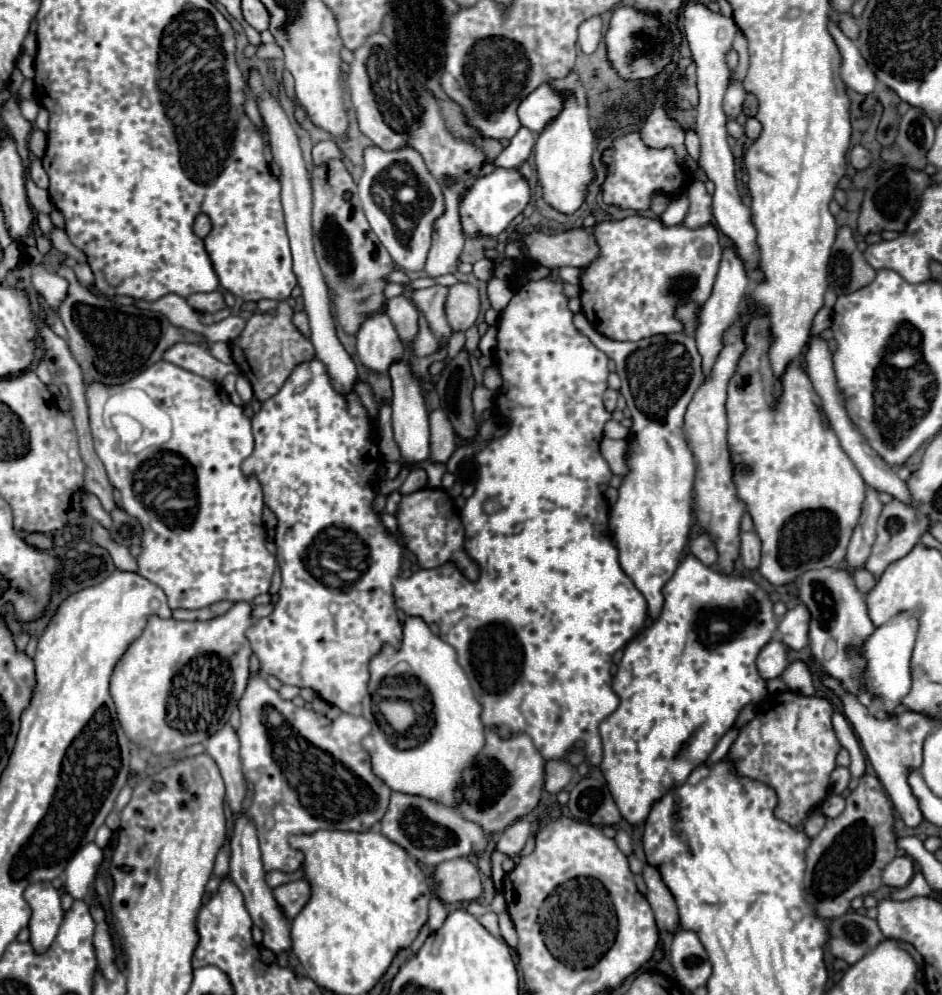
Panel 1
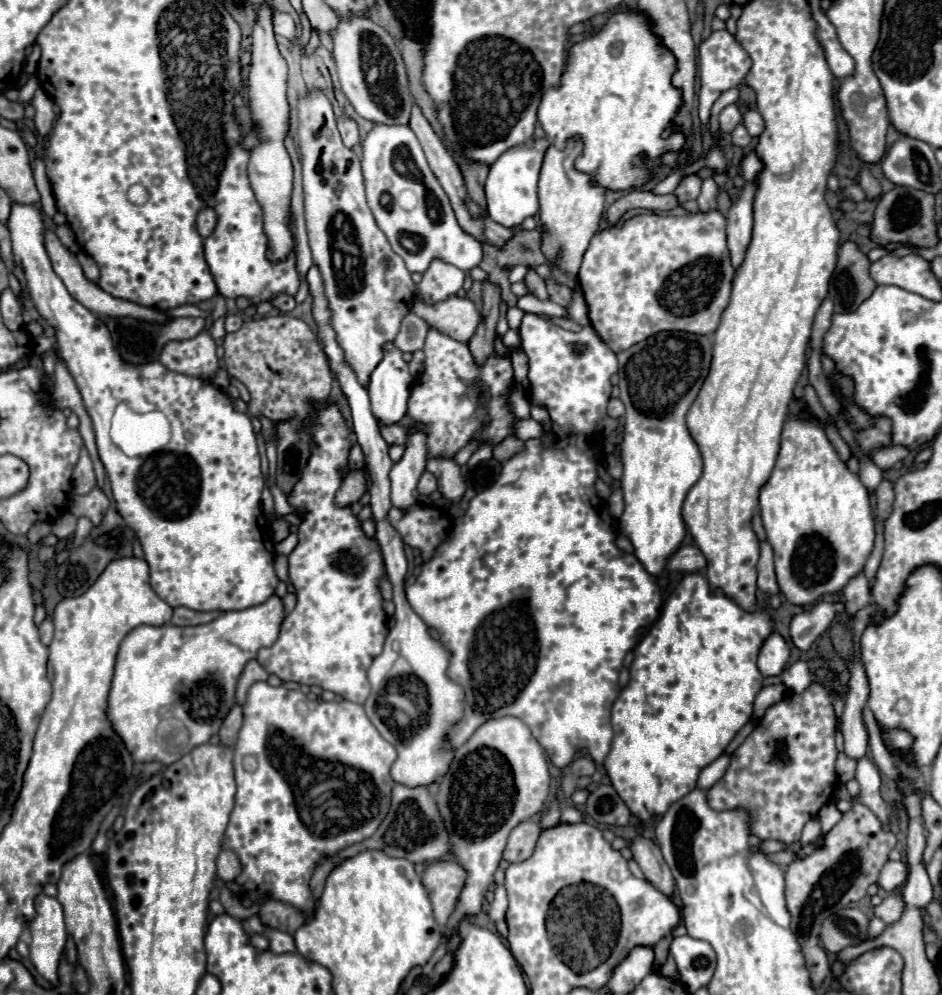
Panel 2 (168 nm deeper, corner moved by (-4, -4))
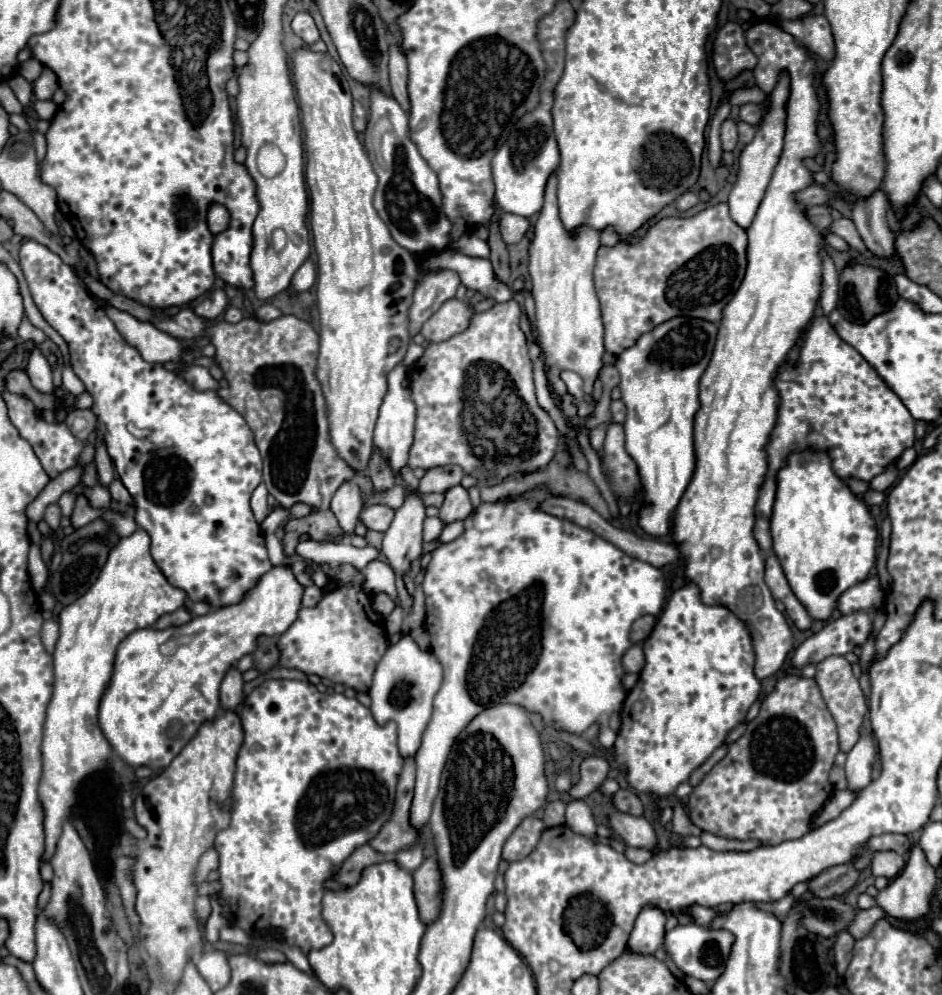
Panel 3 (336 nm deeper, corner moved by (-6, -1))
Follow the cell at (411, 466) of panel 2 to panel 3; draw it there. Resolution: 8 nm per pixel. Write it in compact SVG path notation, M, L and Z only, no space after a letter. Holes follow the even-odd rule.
M408 488L406 496L404 496L404 504L396 510L396 516L390 524L390 528L386 530L384 534L384 544L382 544L382 552L386 554L386 558L390 560L390 566L394 568L396 572L396 586L398 586L398 596L400 596L400 604L404 608L404 612L410 610L412 606L412 598L408 596L404 584L402 584L402 576L408 574L410 570L410 560L414 558L420 558L422 556L422 522L424 522L426 514L424 514L424 506L422 506L422 498L412 490Z

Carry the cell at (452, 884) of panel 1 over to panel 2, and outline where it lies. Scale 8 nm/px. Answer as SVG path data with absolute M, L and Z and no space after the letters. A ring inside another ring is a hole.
M434 861L422 873L422 883L428 891L434 919L438 925L444 925L456 907L460 889L464 887L466 873L456 861Z

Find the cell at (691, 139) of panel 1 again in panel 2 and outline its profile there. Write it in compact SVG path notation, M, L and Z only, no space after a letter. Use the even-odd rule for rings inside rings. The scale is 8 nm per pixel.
M726 29L714 31L708 39L704 39L700 45L700 81L701 88L699 92L699 108L698 115L702 121L702 131L708 131L708 119L710 119L710 109L714 105L714 101L728 89L738 87L746 73L750 71L752 61L748 57L748 53L742 49L742 45L736 41L734 35L730 34Z

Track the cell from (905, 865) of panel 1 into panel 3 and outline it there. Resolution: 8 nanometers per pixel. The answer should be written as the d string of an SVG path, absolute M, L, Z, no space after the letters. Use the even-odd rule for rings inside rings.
M876 852L870 868L874 876L884 876L888 880L894 880L902 872L904 864L906 860L896 852Z

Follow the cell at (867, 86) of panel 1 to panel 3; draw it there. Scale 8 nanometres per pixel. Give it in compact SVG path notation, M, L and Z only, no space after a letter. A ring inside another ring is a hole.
M808 14L798 20L778 20L778 24L822 60L834 60L834 36L824 16Z

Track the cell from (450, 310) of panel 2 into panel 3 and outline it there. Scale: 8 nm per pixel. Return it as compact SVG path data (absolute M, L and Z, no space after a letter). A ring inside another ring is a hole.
M452 298L444 302L440 310L426 320L426 324L422 326L422 336L428 342L448 340L454 334L460 334L462 330L466 330L466 326L470 326L472 316L474 316L474 310L466 302Z

